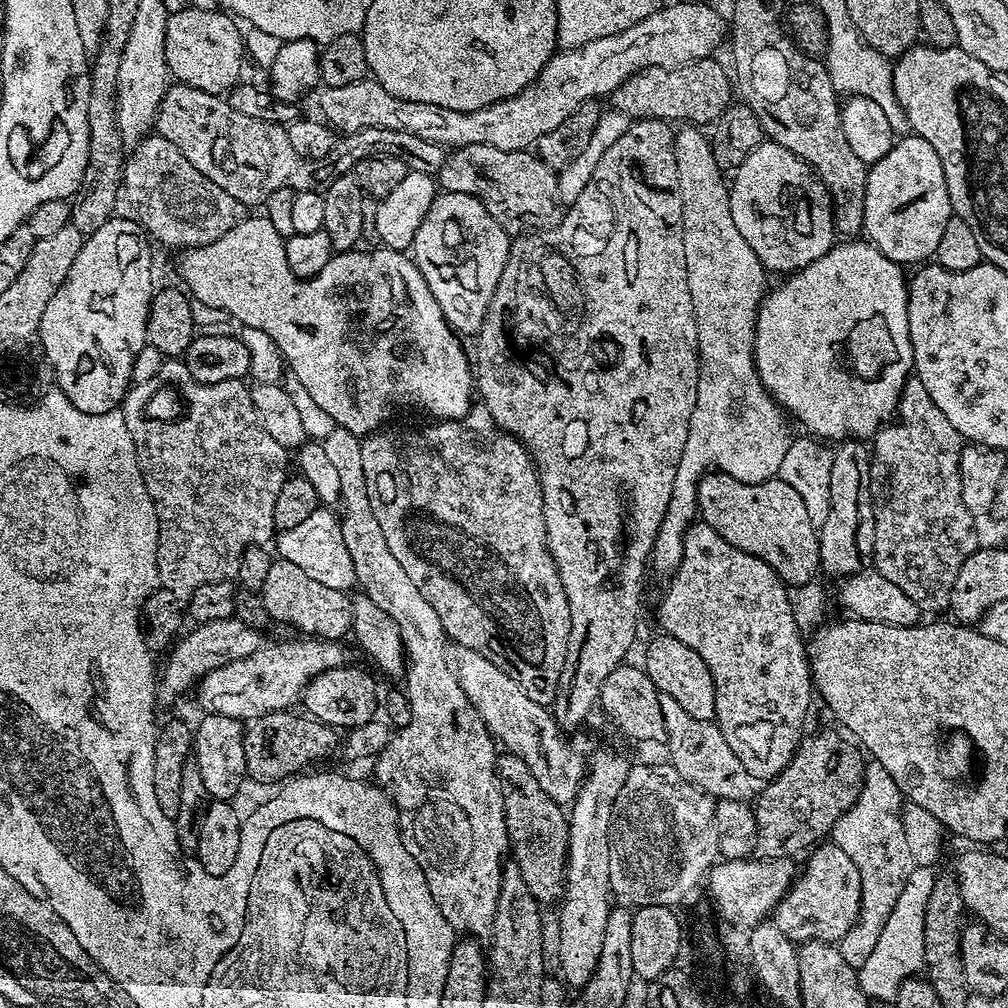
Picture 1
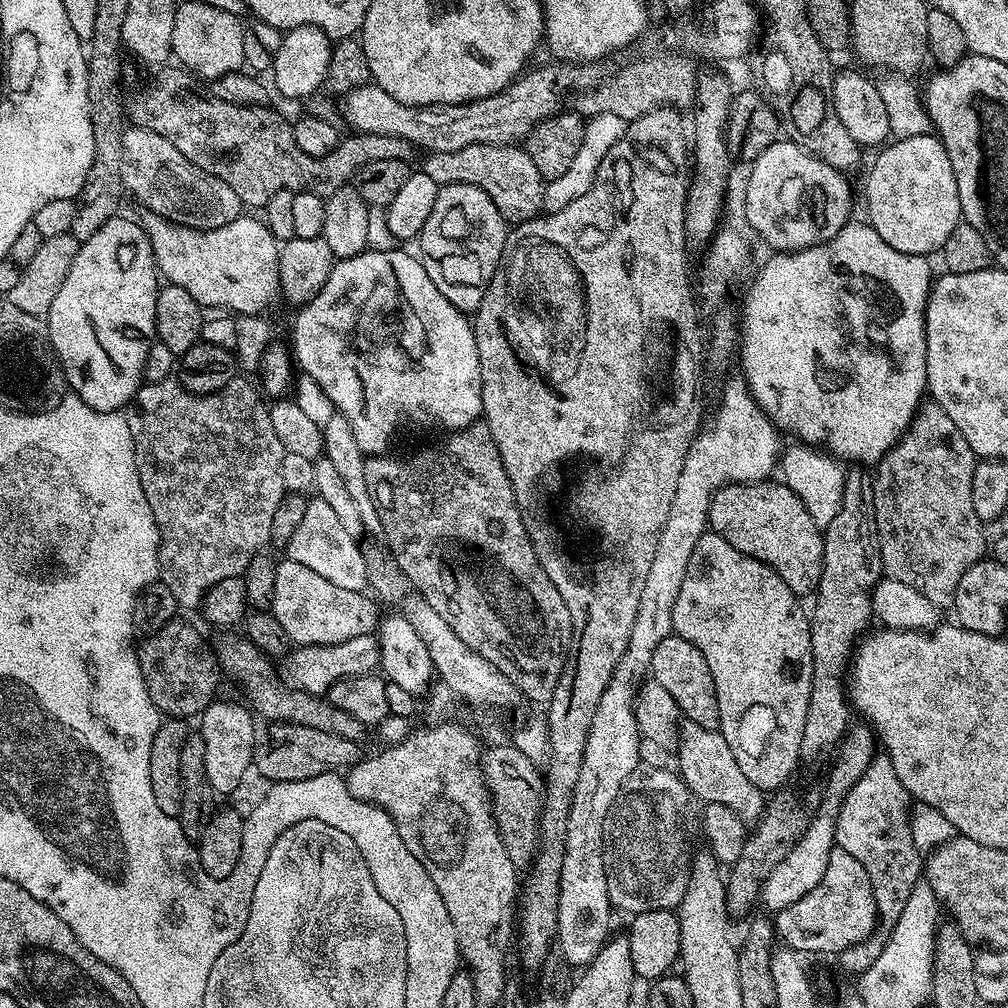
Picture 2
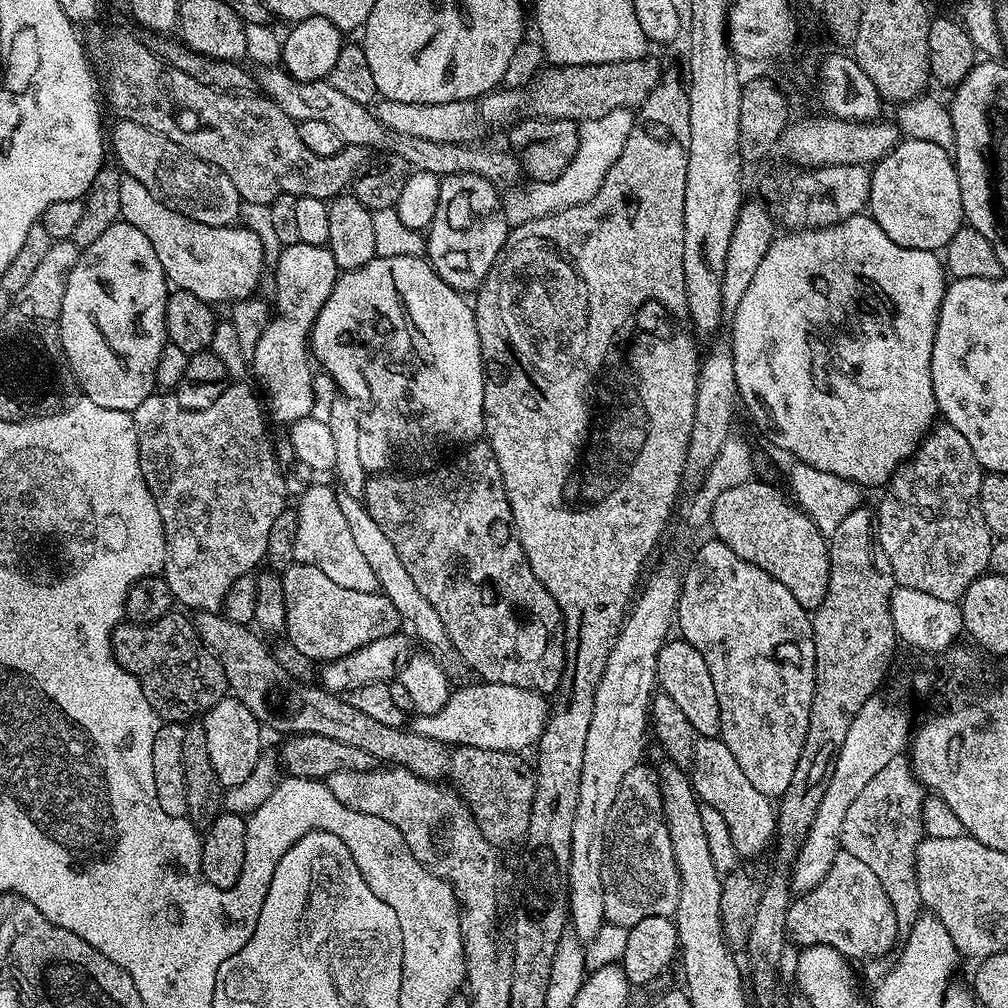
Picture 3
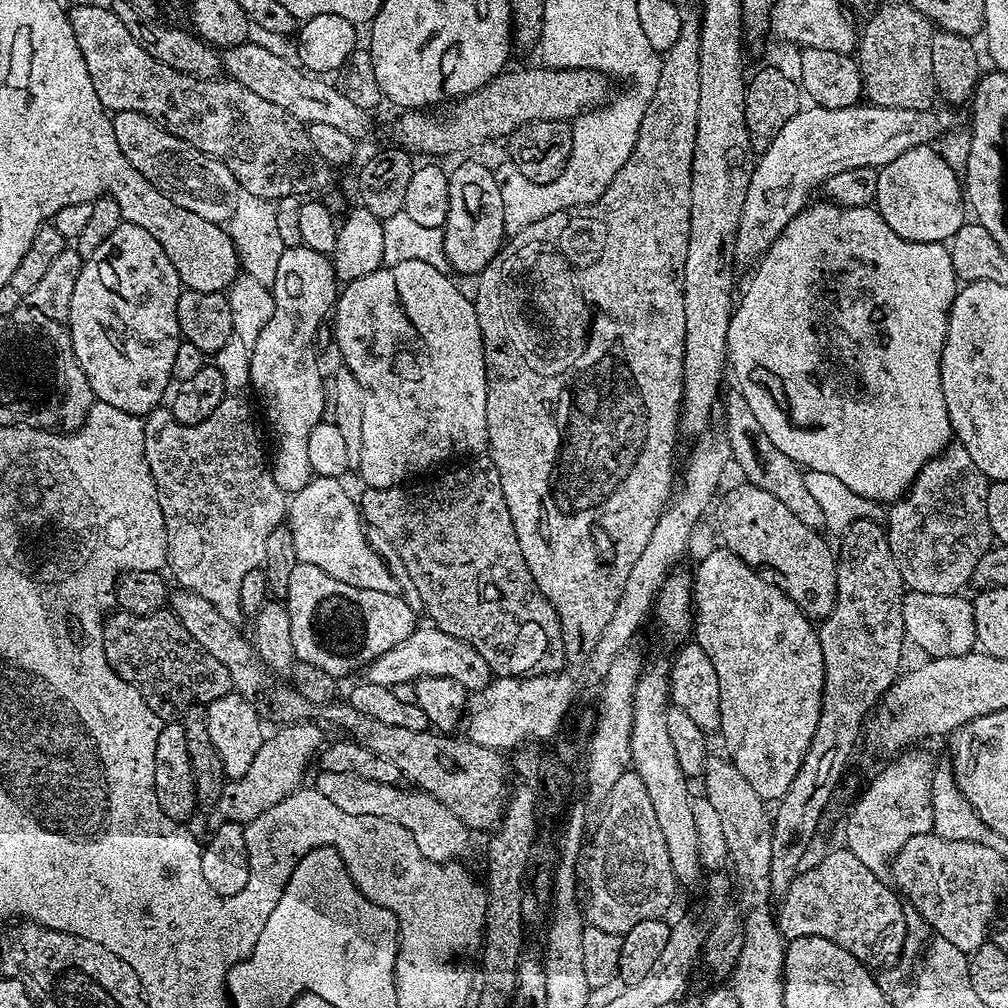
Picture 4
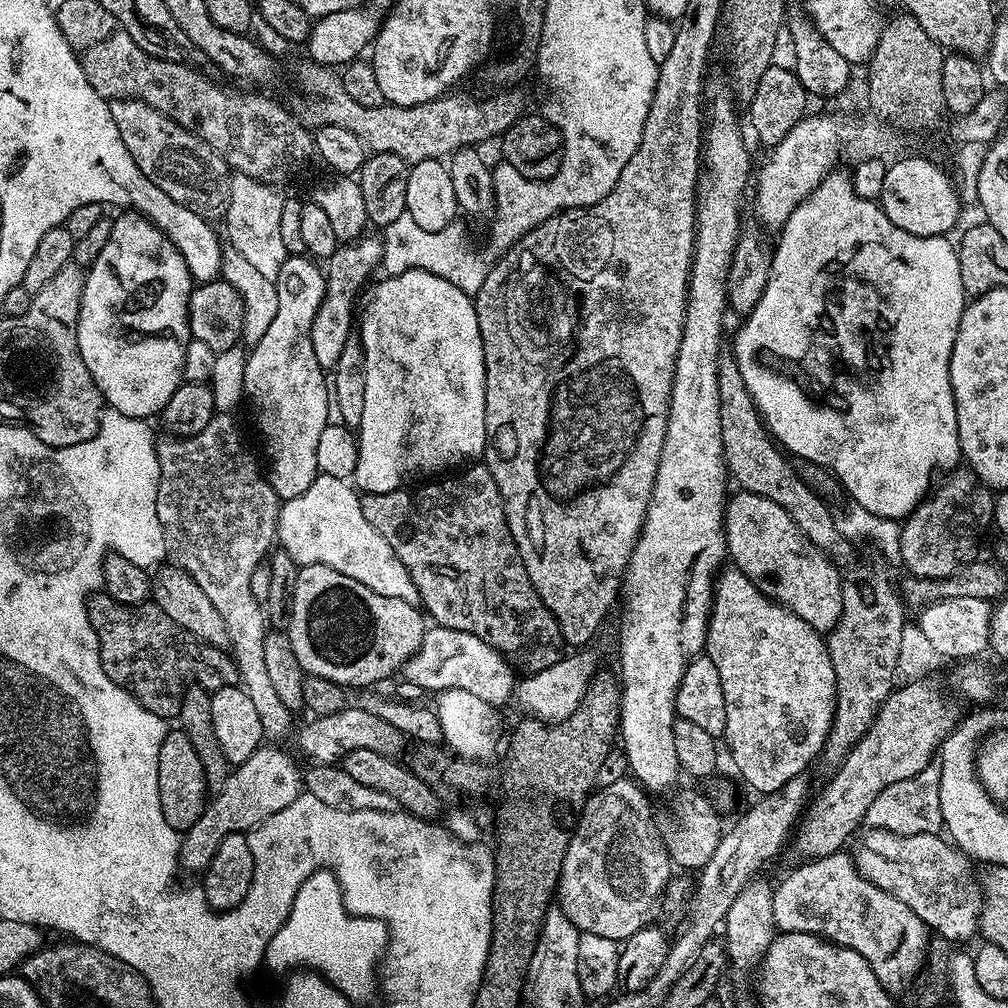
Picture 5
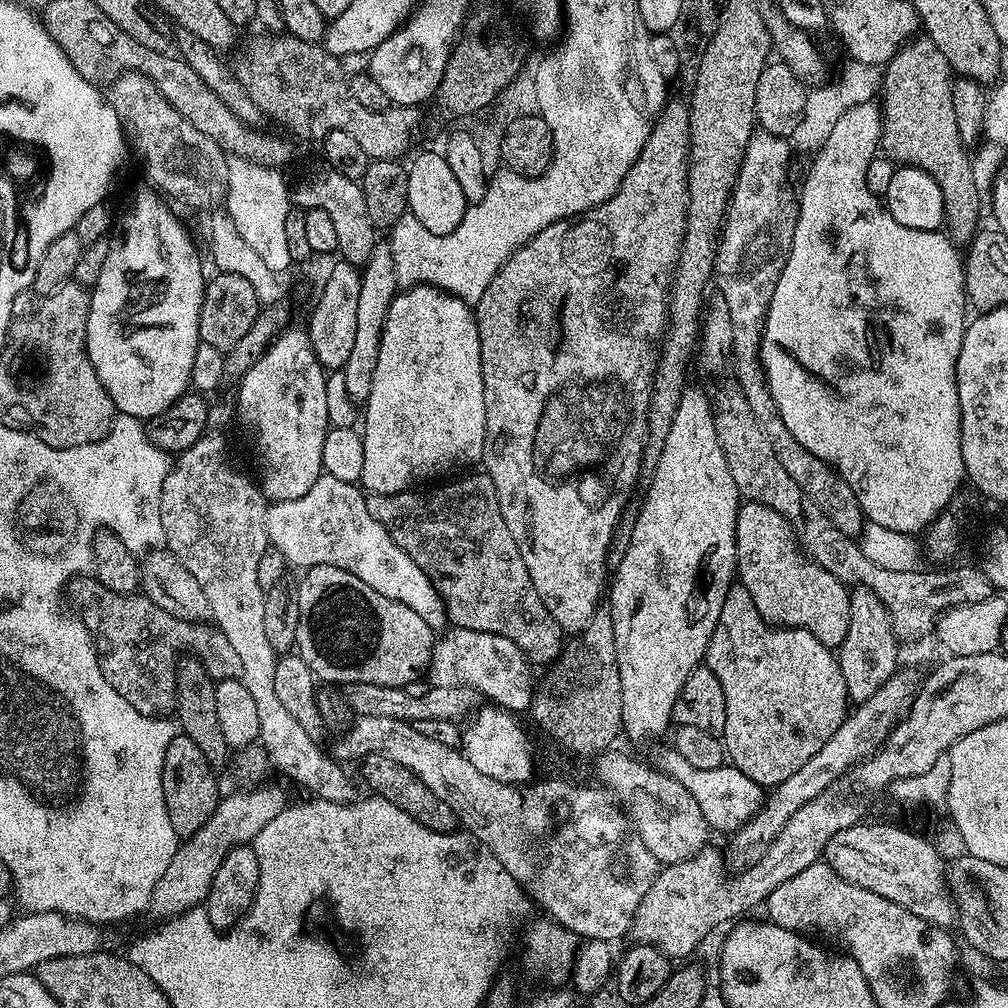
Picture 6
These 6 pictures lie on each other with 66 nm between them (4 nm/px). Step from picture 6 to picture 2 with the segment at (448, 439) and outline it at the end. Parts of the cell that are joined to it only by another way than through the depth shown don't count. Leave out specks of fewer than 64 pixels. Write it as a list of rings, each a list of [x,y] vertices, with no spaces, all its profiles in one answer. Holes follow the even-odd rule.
[[[365,250],[356,257],[337,259],[323,286],[305,304],[299,305],[297,312],[300,313],[292,320],[291,355],[299,371],[314,378],[333,404],[335,411],[348,419],[354,430],[354,438],[358,438],[358,450],[362,450],[365,457],[387,453],[388,443],[391,442],[392,435],[399,430],[400,424],[417,424],[420,428],[448,428],[444,430],[453,433],[481,419],[484,410],[482,374],[478,362],[478,346],[473,321],[465,313],[459,312],[450,302],[446,302],[442,290],[438,290],[438,286],[430,282],[430,274],[426,274],[424,264],[413,253],[411,256],[410,253],[399,252],[399,250],[391,252]]]

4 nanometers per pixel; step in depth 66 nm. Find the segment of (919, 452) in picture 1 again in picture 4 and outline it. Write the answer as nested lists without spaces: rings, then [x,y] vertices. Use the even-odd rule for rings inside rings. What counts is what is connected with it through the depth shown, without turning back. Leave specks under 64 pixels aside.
[[[956,442],[926,462],[907,492],[887,509],[890,554],[898,562],[905,589],[954,596],[971,585],[974,566],[994,544],[990,518],[986,518],[989,483],[970,454]]]

